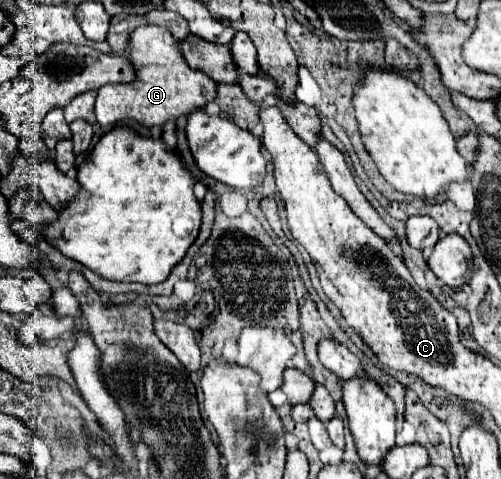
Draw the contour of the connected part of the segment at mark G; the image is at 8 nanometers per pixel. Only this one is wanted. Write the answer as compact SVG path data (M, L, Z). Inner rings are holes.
M148 25L138 27L132 33L128 47L128 59L132 61L138 79L128 85L104 85L98 89L96 97L96 123L98 125L118 125L124 121L136 121L144 127L162 127L170 119L190 115L206 107L218 93L216 83L196 69L190 69L184 61L178 41L164 27Z

